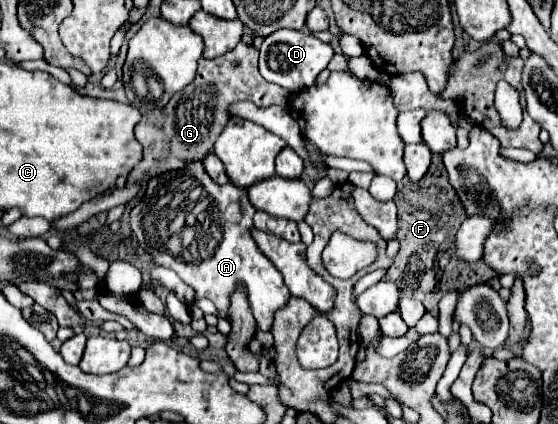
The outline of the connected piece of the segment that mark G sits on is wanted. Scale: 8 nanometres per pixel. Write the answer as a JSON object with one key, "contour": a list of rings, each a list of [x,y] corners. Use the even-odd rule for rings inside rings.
{"contour":[[[239,43],[235,49],[231,49],[229,53],[217,59],[201,59],[195,79],[185,89],[175,93],[165,107],[147,111],[143,119],[139,121],[135,129],[135,137],[143,145],[143,159],[127,177],[127,185],[123,189],[111,189],[109,193],[103,193],[101,197],[95,197],[93,201],[87,201],[75,213],[69,213],[67,217],[59,217],[51,221],[51,227],[57,231],[79,227],[87,223],[93,215],[131,201],[149,179],[169,171],[185,169],[189,163],[203,161],[213,151],[215,141],[219,139],[227,121],[231,119],[229,105],[237,101],[251,101],[257,107],[287,103],[289,91],[265,81],[259,75],[257,61],[259,61],[259,49],[255,49],[253,45],[243,45],[243,43]]]}

